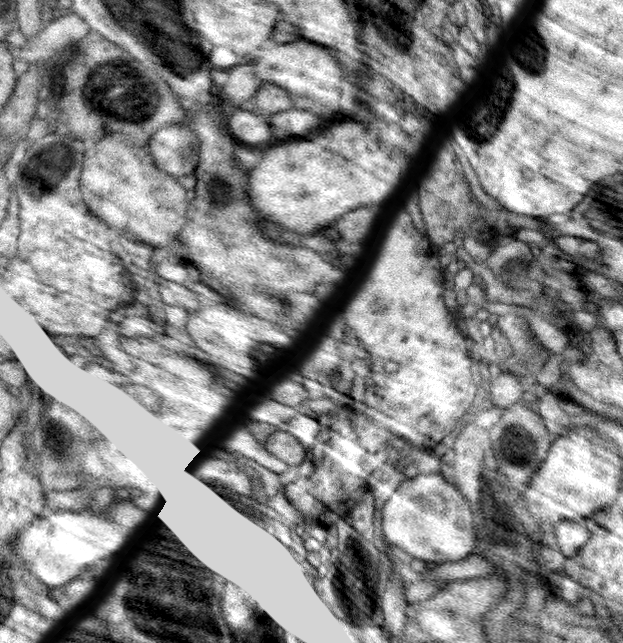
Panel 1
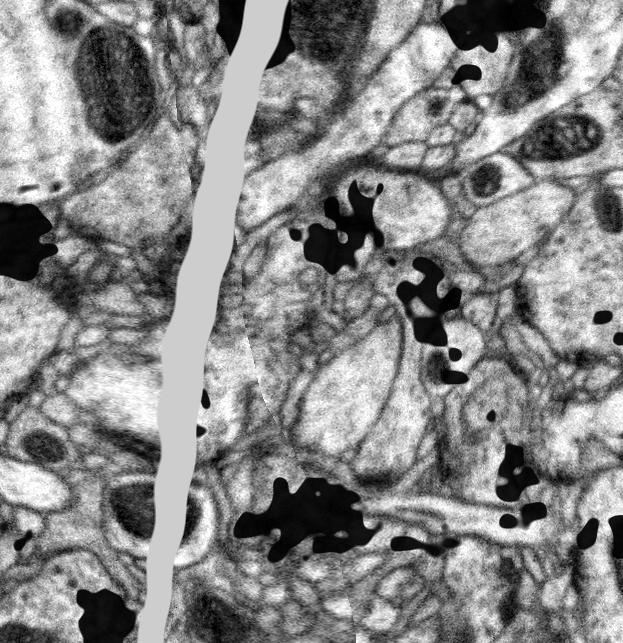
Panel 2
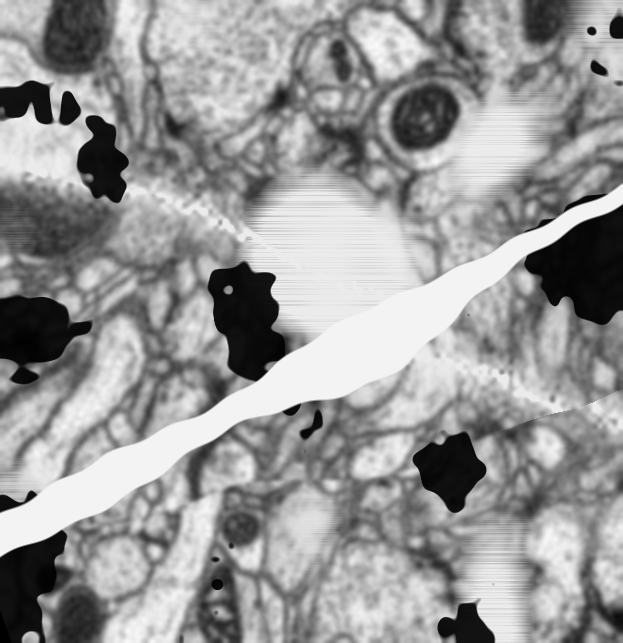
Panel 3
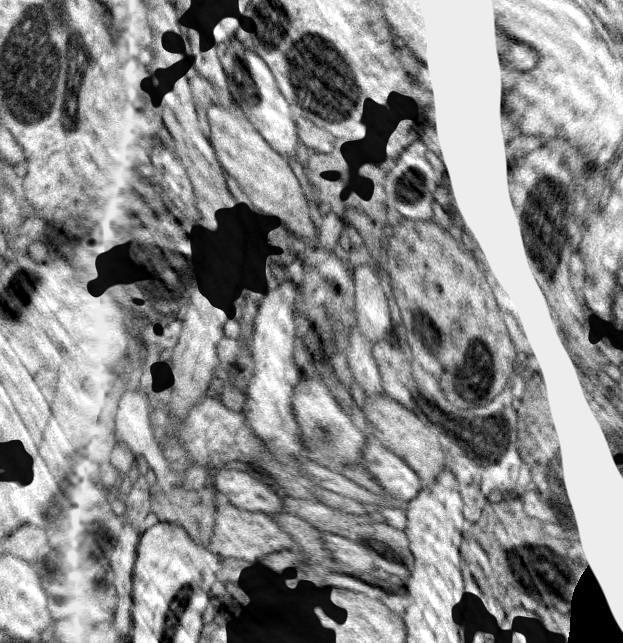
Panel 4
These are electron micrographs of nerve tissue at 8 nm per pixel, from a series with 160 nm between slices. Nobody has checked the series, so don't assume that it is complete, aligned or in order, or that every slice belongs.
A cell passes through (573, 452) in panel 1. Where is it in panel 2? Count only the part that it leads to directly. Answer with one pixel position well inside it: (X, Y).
(29, 485)

